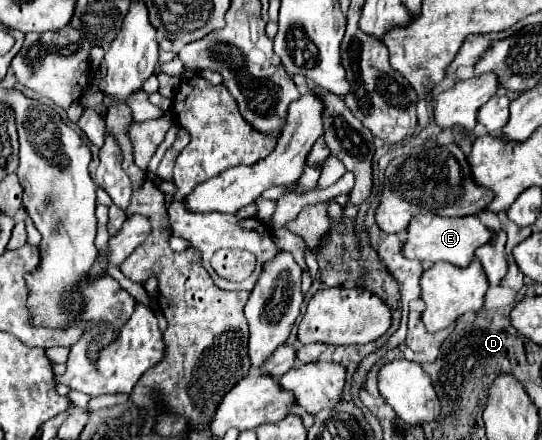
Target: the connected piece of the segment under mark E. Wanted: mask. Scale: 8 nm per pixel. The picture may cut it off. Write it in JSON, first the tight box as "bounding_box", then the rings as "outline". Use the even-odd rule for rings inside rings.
{"bounding_box":[403,214,491,266],"outline":[[[415,214],[411,218],[407,230],[407,238],[403,244],[403,256],[415,258],[419,262],[449,262],[453,266],[467,266],[475,256],[475,250],[489,242],[491,230],[481,224],[477,216],[463,216],[463,218],[443,218],[437,214]]]}

